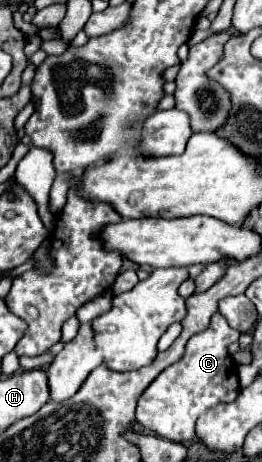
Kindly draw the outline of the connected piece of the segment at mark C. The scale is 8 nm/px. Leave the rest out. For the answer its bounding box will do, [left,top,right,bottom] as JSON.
[135,312,239,444]

